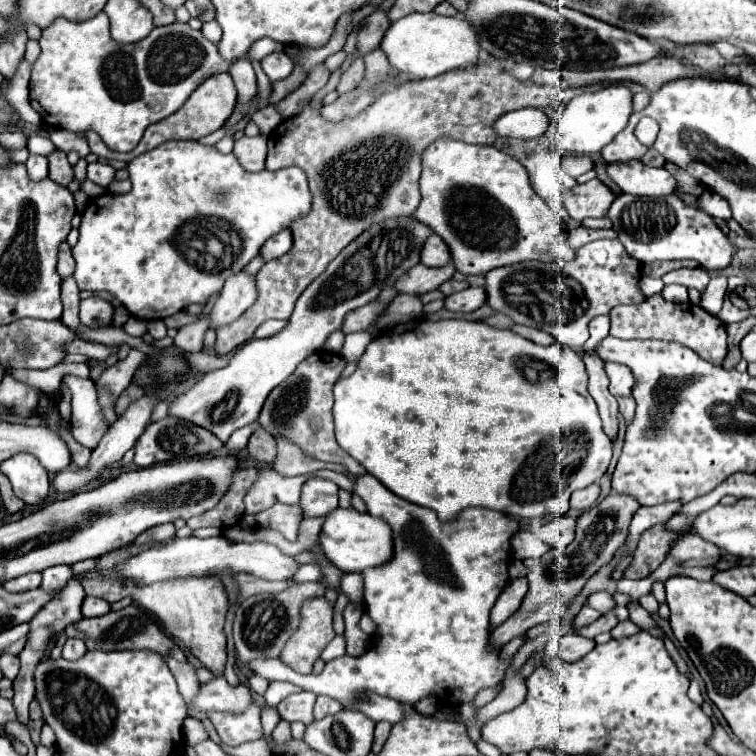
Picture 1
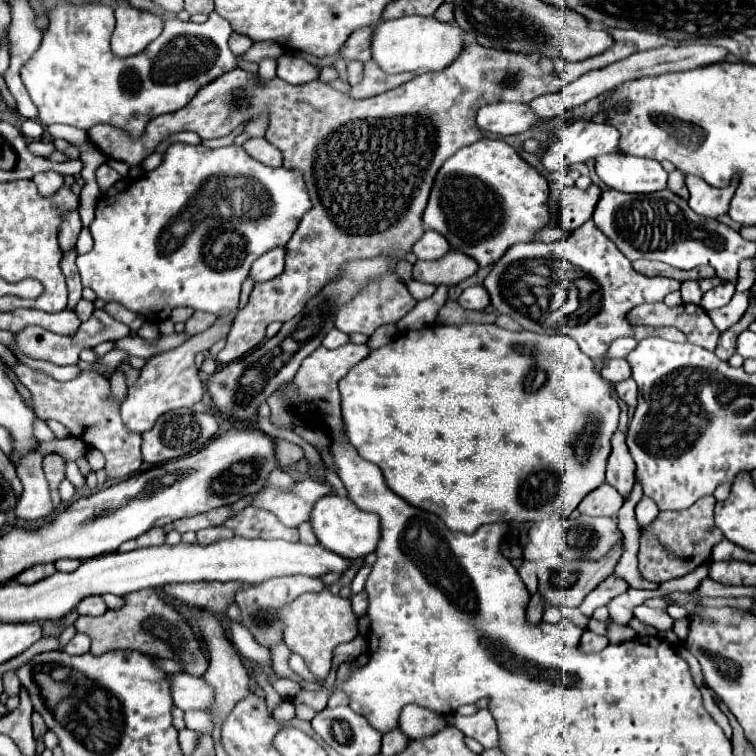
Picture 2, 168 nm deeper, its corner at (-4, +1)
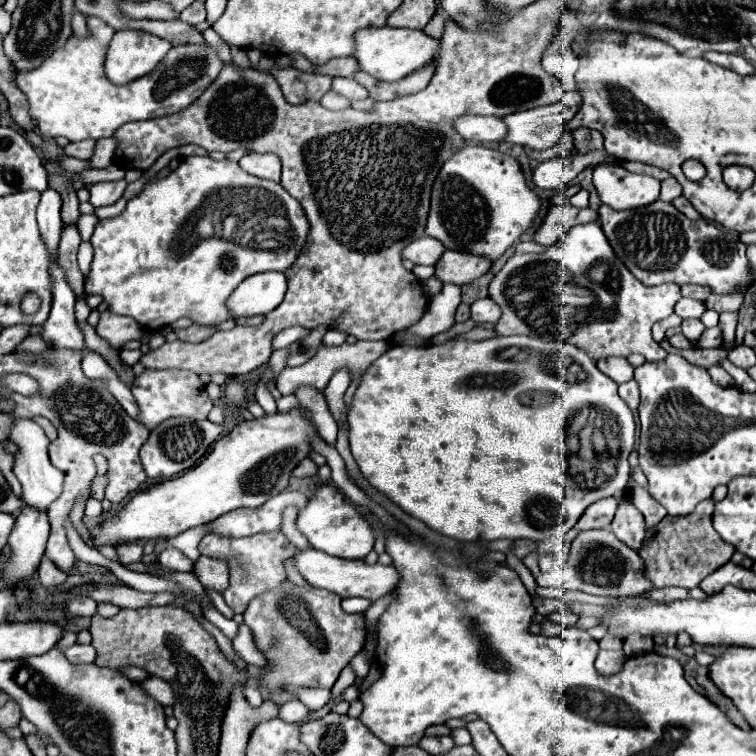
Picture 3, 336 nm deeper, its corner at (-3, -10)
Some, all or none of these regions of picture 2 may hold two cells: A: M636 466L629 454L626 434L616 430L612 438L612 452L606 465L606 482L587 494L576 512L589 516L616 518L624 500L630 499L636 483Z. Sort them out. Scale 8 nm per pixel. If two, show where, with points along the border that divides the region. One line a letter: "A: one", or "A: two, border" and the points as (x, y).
A: two, border (605, 482), (608, 482), (624, 499)

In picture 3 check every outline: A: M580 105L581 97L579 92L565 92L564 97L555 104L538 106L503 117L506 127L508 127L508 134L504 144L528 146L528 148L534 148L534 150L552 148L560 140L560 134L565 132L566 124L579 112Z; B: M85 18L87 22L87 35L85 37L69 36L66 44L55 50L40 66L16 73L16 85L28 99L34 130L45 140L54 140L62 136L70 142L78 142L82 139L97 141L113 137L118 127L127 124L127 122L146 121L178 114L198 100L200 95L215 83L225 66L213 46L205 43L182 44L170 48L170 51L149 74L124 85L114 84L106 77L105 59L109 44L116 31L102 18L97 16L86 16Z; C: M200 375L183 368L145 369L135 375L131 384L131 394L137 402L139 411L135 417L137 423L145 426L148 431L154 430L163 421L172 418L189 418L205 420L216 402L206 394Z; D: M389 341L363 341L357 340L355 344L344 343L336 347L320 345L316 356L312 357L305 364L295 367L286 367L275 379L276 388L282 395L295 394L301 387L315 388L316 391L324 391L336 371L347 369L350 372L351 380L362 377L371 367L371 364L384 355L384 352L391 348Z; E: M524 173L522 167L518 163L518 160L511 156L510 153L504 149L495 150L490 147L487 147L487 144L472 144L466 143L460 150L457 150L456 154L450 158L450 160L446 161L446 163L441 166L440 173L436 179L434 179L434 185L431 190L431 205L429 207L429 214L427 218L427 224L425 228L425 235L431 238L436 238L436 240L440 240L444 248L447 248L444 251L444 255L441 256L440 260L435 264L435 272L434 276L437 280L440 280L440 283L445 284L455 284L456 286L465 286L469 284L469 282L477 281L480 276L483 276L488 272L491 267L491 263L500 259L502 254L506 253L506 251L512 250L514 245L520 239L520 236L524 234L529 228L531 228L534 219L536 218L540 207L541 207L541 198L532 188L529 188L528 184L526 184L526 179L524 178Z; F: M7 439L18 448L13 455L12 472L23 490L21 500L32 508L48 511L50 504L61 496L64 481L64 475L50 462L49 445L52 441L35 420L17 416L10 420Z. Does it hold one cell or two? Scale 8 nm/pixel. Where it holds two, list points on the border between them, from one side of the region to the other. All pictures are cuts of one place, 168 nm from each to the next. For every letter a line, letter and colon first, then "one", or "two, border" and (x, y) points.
A: one
B: one
C: one
D: one
E: two, border (447, 250), (466, 251), (469, 254), (483, 256), (491, 262)
F: one

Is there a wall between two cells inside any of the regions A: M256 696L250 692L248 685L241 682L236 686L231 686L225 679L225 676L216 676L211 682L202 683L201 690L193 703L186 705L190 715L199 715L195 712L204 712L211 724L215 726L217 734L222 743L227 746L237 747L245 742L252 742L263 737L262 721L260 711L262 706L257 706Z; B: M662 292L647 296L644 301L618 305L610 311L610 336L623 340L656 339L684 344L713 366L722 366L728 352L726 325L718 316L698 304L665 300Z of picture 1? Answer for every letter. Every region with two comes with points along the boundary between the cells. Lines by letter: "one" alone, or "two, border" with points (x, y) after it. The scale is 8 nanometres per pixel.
A: two, border (255, 700), (240, 713), (234, 714), (212, 710), (205, 714)
B: one

